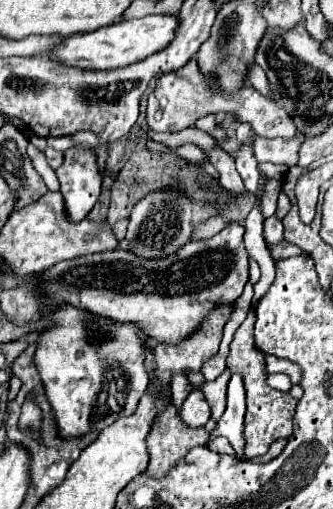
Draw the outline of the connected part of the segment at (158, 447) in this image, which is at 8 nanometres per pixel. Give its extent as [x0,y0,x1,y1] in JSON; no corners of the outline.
[147,391,205,477]

